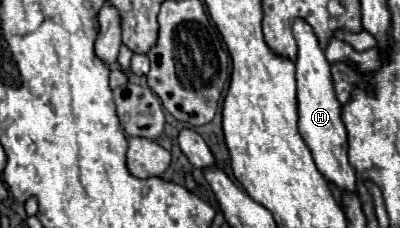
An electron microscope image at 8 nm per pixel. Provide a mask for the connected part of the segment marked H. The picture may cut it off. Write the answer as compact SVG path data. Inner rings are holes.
M297 20L293 24L293 34L299 46L297 52L297 102L299 102L299 132L307 146L311 148L313 160L319 168L319 172L335 184L341 192L355 192L355 170L349 164L347 156L347 130L341 120L343 106L339 104L335 96L335 88L331 84L331 66L319 48L319 42L311 30L311 26L303 20Z

